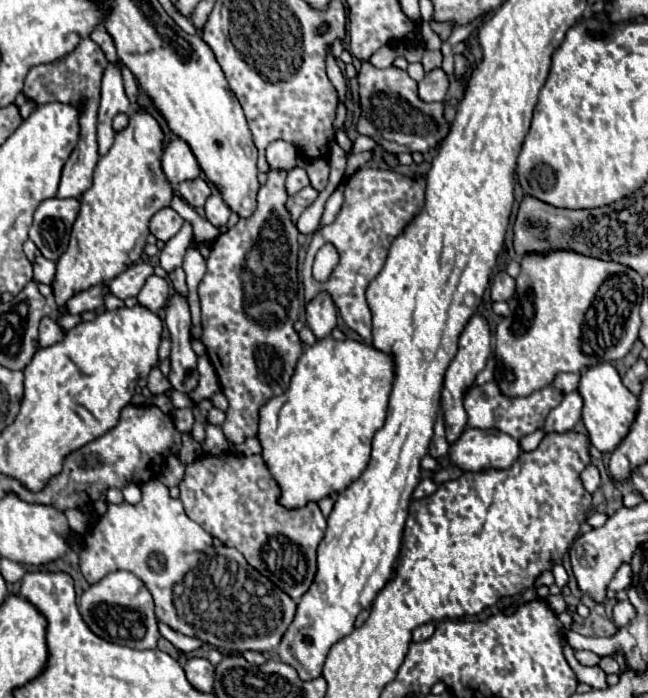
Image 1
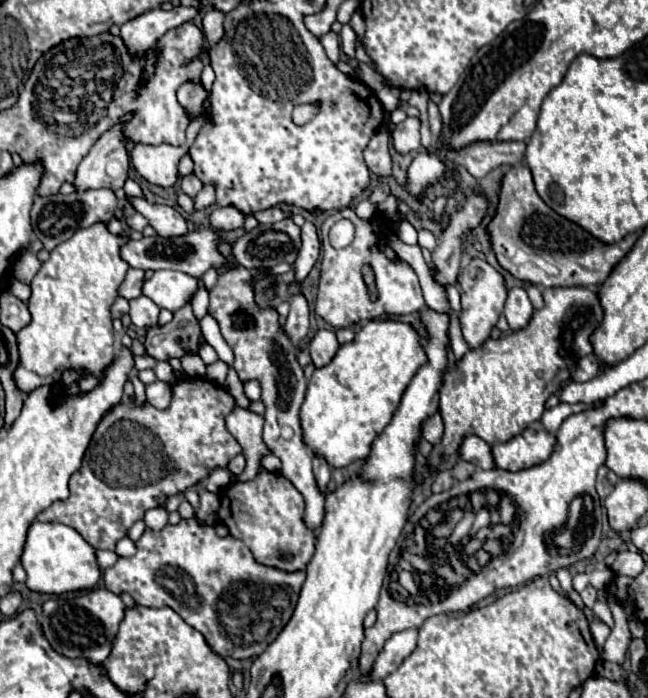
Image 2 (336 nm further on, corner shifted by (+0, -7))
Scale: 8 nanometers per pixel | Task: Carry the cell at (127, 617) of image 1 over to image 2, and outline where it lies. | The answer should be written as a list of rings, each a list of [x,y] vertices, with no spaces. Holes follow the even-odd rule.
[[[90,589],[74,597],[48,599],[42,605],[40,625],[44,637],[50,641],[52,649],[70,659],[86,659],[90,663],[102,663],[112,649],[118,625],[124,619],[124,603],[120,595],[110,593],[108,589]]]

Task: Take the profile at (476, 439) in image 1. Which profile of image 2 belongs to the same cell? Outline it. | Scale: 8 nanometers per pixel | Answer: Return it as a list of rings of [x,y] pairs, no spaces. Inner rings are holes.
[[[528,427],[514,439],[492,447],[496,467],[506,471],[520,471],[540,465],[554,451],[554,435],[546,429]]]

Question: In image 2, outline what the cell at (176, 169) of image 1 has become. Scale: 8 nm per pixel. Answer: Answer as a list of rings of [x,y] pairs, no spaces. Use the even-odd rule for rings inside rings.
[[[134,145],[130,151],[130,161],[134,169],[152,185],[172,187],[178,181],[178,161],[188,151],[186,145]]]

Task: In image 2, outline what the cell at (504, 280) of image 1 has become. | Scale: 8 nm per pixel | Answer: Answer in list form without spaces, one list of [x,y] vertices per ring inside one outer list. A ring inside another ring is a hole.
[[[514,287],[508,291],[508,301],[504,307],[504,315],[508,319],[510,329],[522,329],[522,325],[526,325],[526,321],[530,321],[534,313],[534,307],[526,295],[526,291],[522,287]]]

